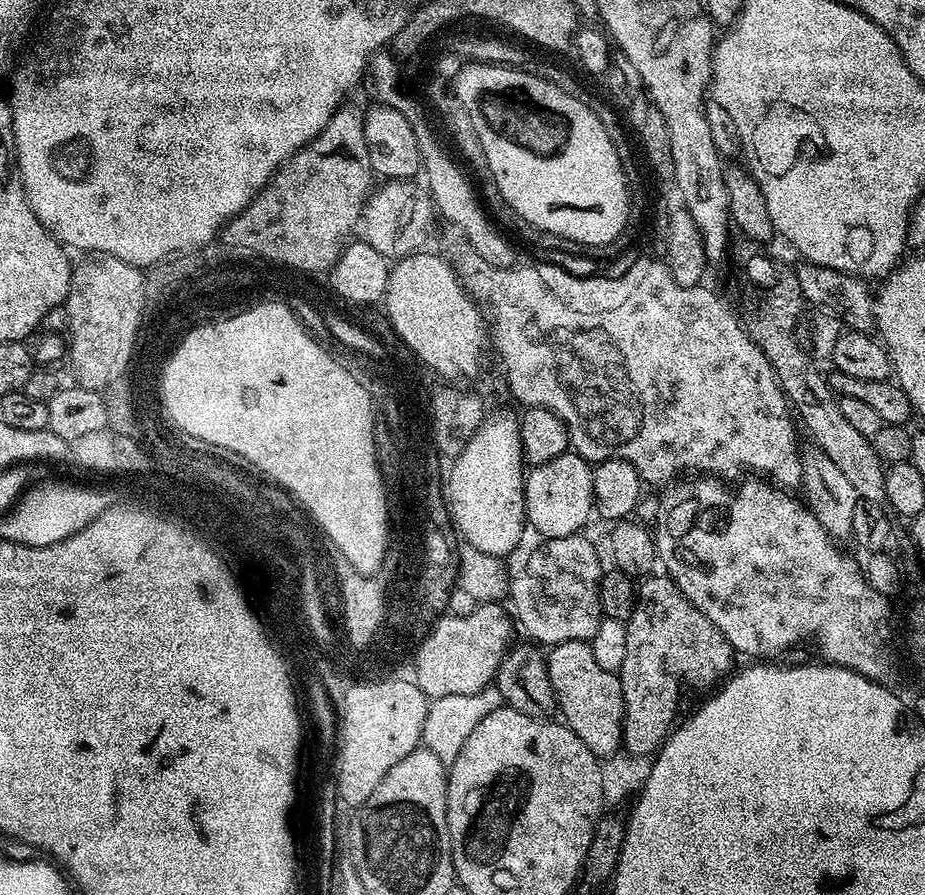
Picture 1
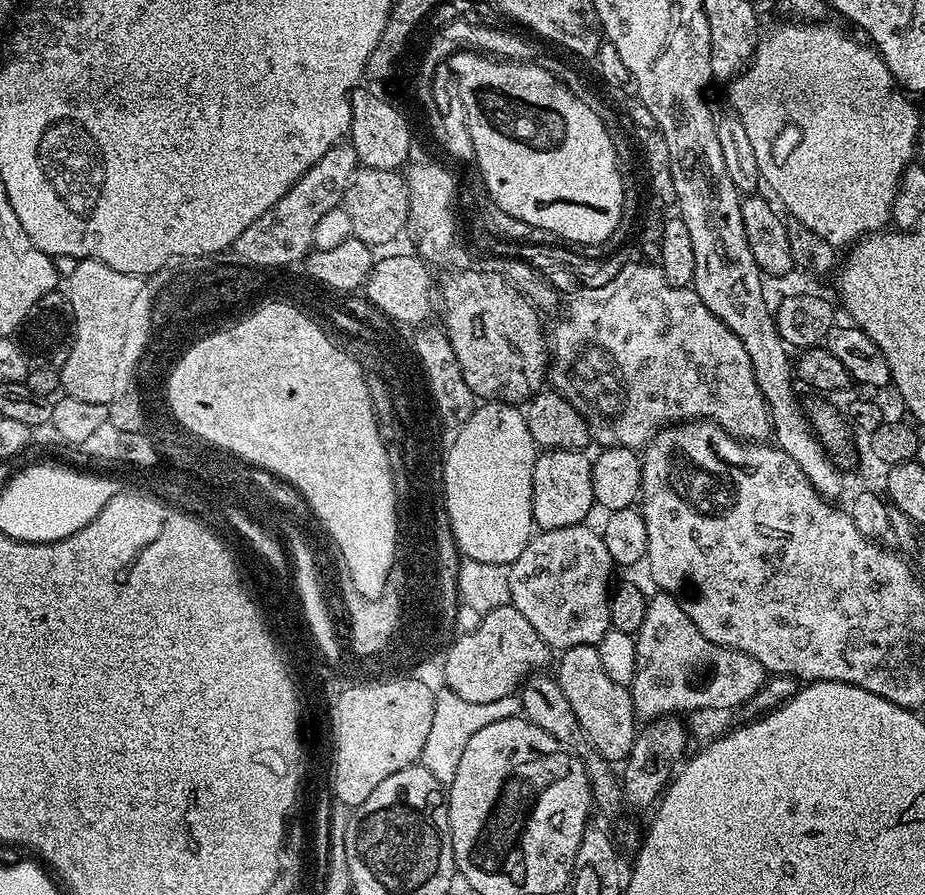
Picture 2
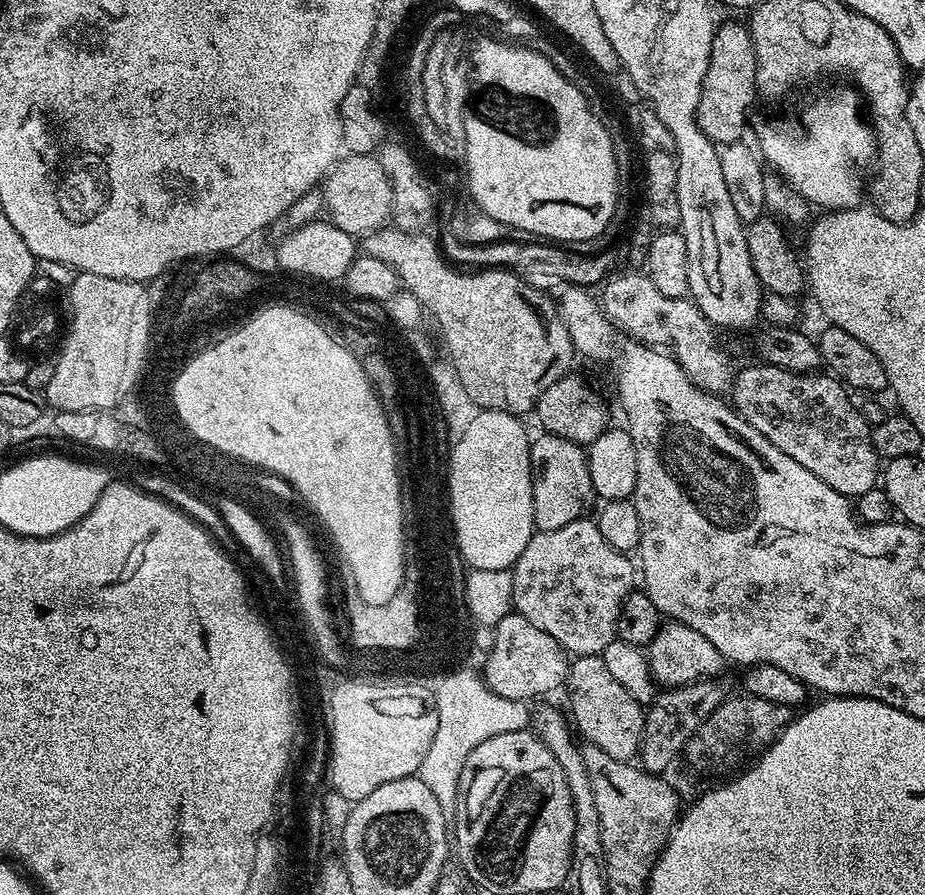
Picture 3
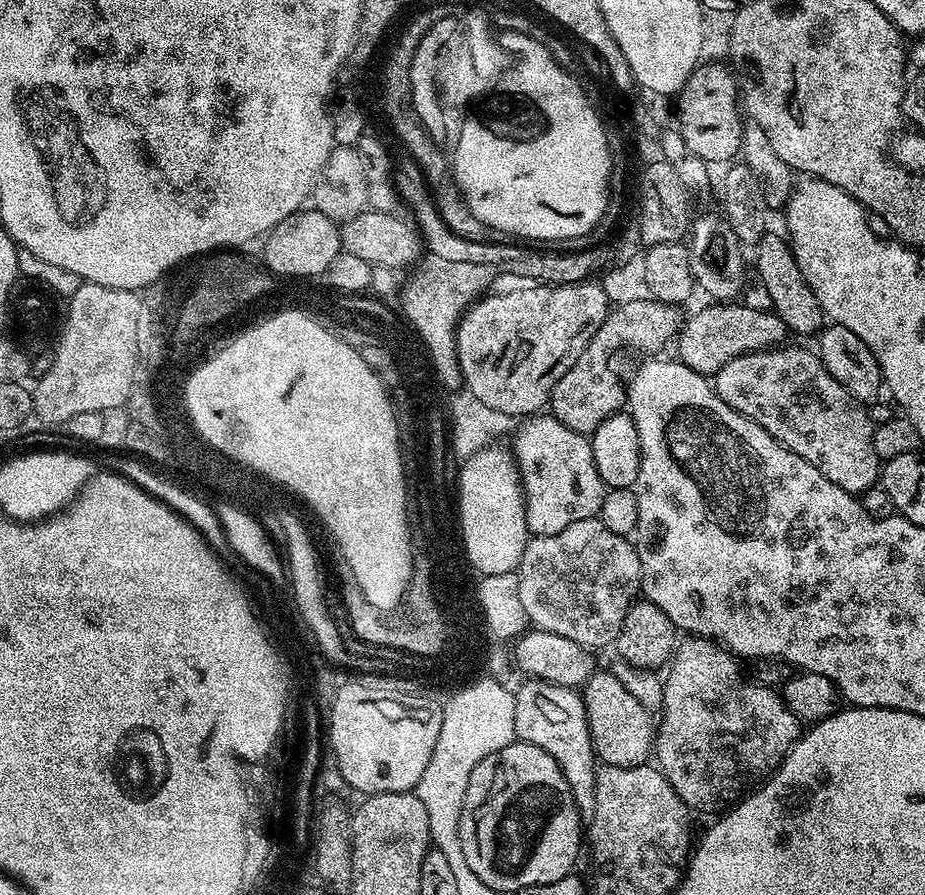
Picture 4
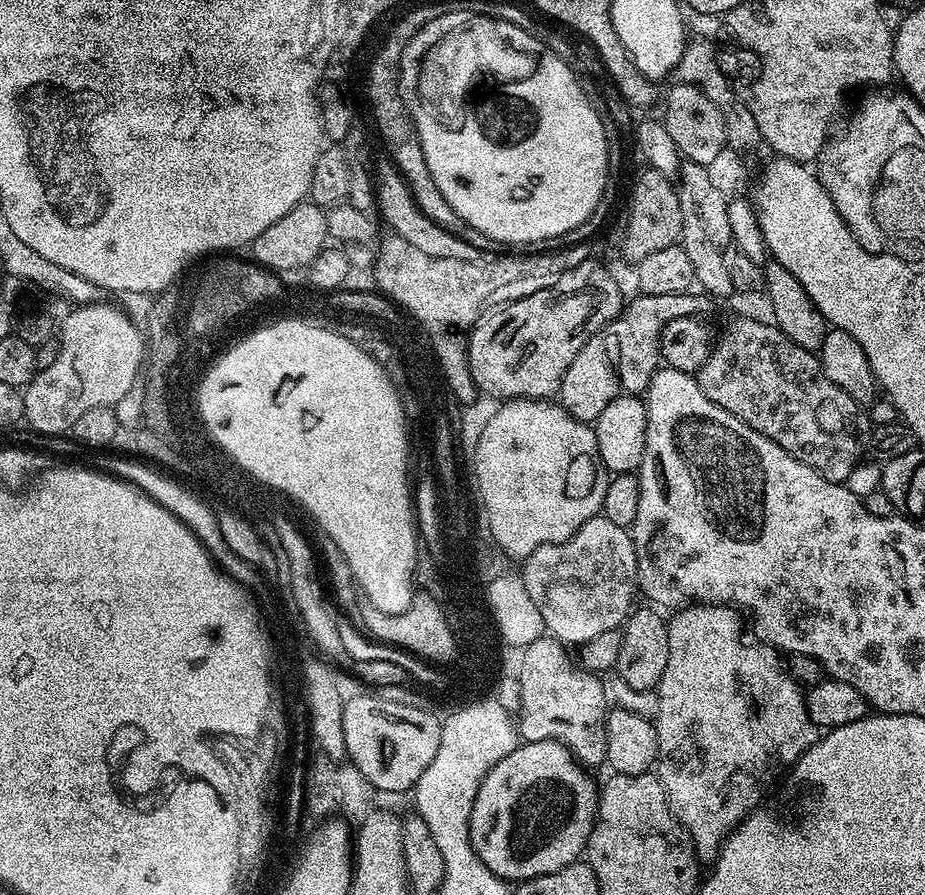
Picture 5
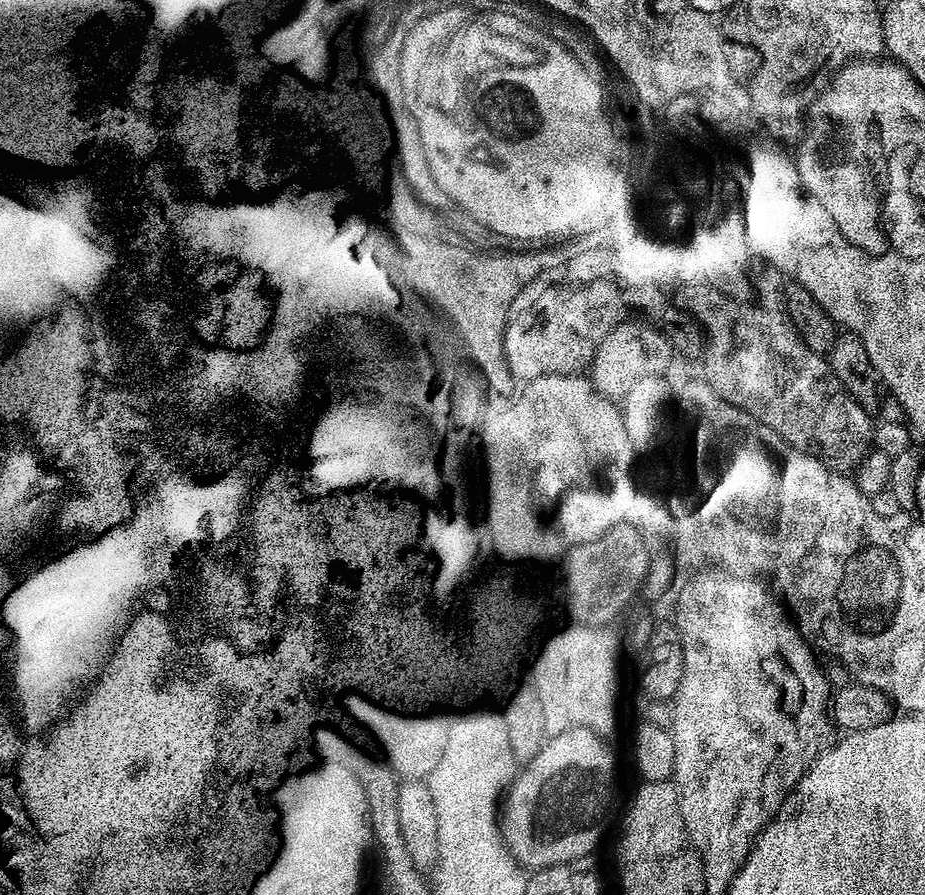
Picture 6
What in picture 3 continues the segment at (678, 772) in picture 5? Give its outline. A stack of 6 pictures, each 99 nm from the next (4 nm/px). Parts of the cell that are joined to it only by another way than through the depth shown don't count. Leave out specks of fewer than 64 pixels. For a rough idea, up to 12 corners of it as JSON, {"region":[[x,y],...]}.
{"region":[[725,699],[692,733],[690,767],[727,777],[772,745],[790,709]]}

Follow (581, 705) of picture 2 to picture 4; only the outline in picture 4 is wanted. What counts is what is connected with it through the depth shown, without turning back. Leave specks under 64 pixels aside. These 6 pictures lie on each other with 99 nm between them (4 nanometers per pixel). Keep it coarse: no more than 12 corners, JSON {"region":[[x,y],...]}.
{"region":[[611,670],[582,686],[600,764],[642,766],[657,721]]}

